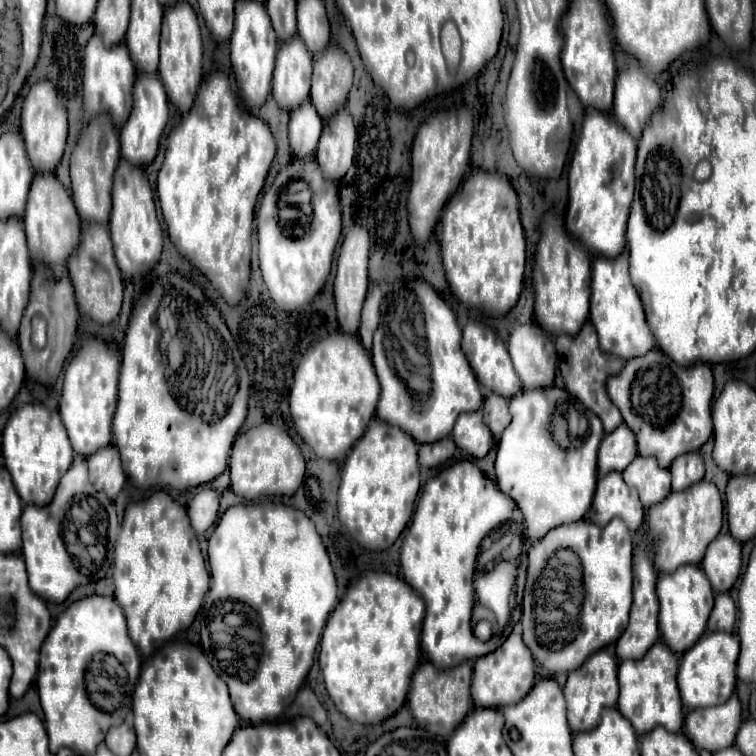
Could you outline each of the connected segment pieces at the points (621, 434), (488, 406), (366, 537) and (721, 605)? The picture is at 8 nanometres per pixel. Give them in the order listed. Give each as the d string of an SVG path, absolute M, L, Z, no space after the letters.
M626 423L616 427L612 433L606 433L598 449L598 475L610 473L612 469L624 471L632 457L636 457L636 437Z
M486 393L484 399L484 423L492 429L494 437L498 439L504 427L510 423L512 415L508 411L508 397L502 397L498 393Z
M372 417L368 429L344 461L338 491L338 519L362 547L388 549L410 521L418 489L418 443L398 425Z
M718 593L714 597L714 609L710 613L710 621L708 621L708 629L724 629L724 631L732 631L736 623L736 605L732 601L732 597L728 593Z

